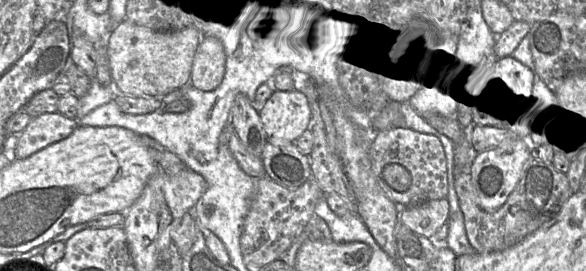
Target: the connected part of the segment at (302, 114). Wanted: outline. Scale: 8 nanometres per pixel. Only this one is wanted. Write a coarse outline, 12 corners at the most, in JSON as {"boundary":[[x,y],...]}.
{"boundary":[[274,90],[260,109],[268,142],[294,143],[310,127],[297,90]]}

